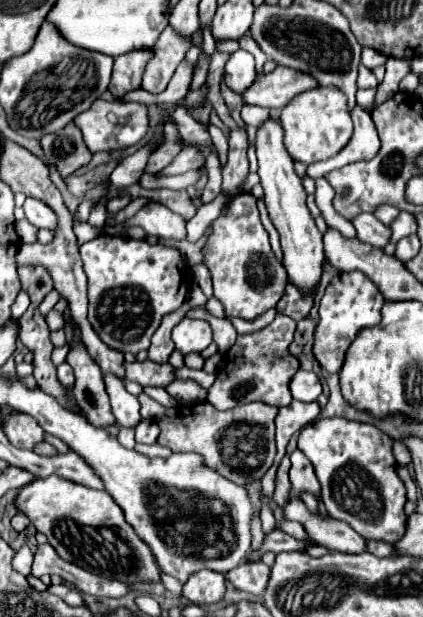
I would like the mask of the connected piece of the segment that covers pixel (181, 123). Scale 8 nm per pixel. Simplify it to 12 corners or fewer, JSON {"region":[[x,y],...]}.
{"region":[[184,108],[168,116],[176,120],[184,140],[212,142],[208,130]]}

